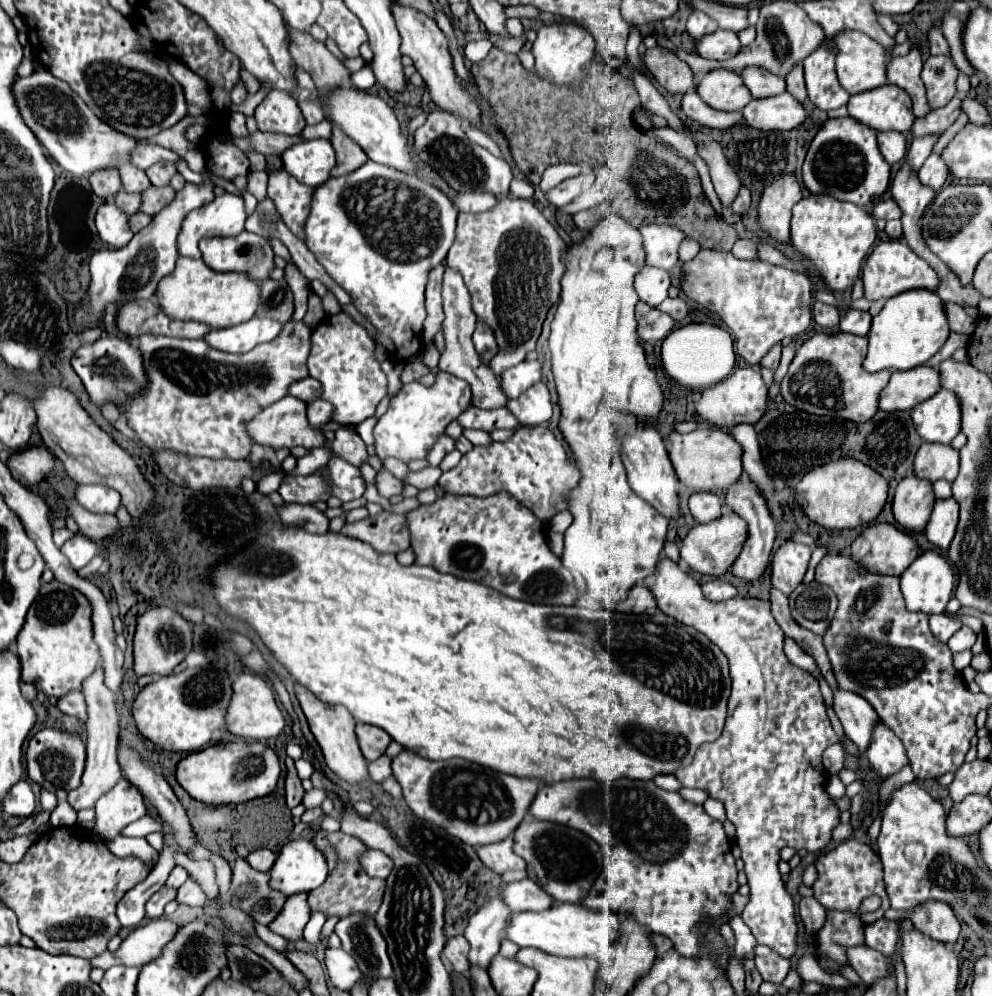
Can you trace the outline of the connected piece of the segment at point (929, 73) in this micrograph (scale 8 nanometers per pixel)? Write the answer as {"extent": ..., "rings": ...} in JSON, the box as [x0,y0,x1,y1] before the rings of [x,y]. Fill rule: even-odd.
{"extent":[922,55,958,109],"rings":[[[948,55],[928,57],[922,69],[922,81],[928,91],[928,103],[932,109],[944,107],[956,93],[958,69]]]}

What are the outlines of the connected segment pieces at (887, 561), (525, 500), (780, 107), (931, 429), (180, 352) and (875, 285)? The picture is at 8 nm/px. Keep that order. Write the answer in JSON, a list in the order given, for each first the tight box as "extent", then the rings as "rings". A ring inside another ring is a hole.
[{"extent":[850,523,918,575],"rings":[[[888,523],[866,527],[850,545],[850,557],[876,575],[902,575],[918,557],[916,541]]]},{"extent":[438,425,580,521],"rings":[[[544,425],[538,427],[518,427],[514,435],[504,441],[492,441],[490,447],[474,447],[470,453],[462,455],[460,463],[442,473],[438,485],[446,493],[456,495],[480,495],[488,497],[504,489],[514,495],[522,505],[534,511],[542,521],[550,521],[558,511],[566,509],[566,495],[580,481],[580,471],[564,451],[560,439],[556,439]]]},{"extent":[744,91,806,131],"rings":[[[788,91],[776,97],[752,99],[744,109],[744,119],[748,125],[762,131],[790,131],[804,123],[806,109]]]},{"extent":[912,389,960,443],"rings":[[[940,389],[912,409],[912,423],[922,441],[950,443],[960,433],[960,403],[952,391]]]},{"extent":[124,321,312,459],"rings":[[[288,321],[280,335],[270,343],[262,343],[248,353],[224,353],[206,347],[202,339],[176,339],[176,337],[140,337],[140,351],[144,357],[144,369],[148,375],[148,387],[142,395],[130,401],[130,409],[124,415],[128,425],[138,433],[140,441],[150,449],[174,449],[186,455],[202,457],[232,457],[244,459],[250,455],[254,443],[246,431],[246,423],[258,411],[266,409],[270,403],[288,395],[288,387],[294,381],[308,377],[306,359],[310,353],[312,329],[304,321]]]},{"extent":[862,239,938,301],"rings":[[[902,239],[884,241],[878,247],[874,247],[874,251],[870,253],[870,257],[864,263],[862,281],[864,281],[864,299],[868,299],[868,301],[890,299],[890,297],[896,297],[896,295],[900,295],[904,291],[912,291],[912,289],[926,289],[926,291],[938,289],[936,271],[922,257],[914,255],[914,251],[910,251],[910,247]]]}]

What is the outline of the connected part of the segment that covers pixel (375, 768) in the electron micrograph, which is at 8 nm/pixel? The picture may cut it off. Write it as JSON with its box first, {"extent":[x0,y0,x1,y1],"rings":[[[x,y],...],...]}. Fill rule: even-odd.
{"extent":[368,755,392,783],"rings":[[[382,755],[378,761],[368,763],[368,773],[370,773],[370,777],[372,777],[376,783],[382,783],[388,775],[392,775],[390,763],[392,763],[392,759],[390,759],[388,755]]]}

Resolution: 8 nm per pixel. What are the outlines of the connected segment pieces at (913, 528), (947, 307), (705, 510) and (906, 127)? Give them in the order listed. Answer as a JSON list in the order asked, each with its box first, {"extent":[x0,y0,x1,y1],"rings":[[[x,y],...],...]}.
[{"extent":[892,475,934,533],"rings":[[[908,475],[898,483],[894,493],[892,513],[896,523],[908,533],[922,533],[930,519],[934,501],[932,485],[924,479]]]},{"extent":[944,303,974,335],"rings":[[[944,303],[944,311],[946,311],[946,317],[948,317],[948,323],[950,323],[952,331],[972,335],[974,319],[968,317],[962,307],[958,307],[956,303]]]},{"extent":[688,491,722,523],"rings":[[[712,491],[692,493],[688,499],[688,507],[698,523],[710,523],[722,515],[722,501]]]},{"extent":[848,83,916,133],"rings":[[[890,83],[852,95],[848,101],[848,113],[870,129],[898,133],[908,133],[916,119],[912,113],[910,95]]]}]

